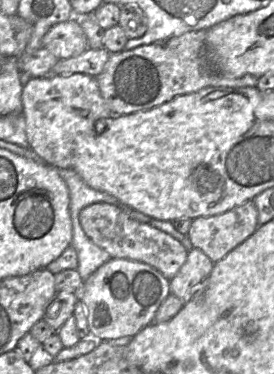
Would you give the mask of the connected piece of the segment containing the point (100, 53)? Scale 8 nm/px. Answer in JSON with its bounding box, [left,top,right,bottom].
[49,48,111,77]

